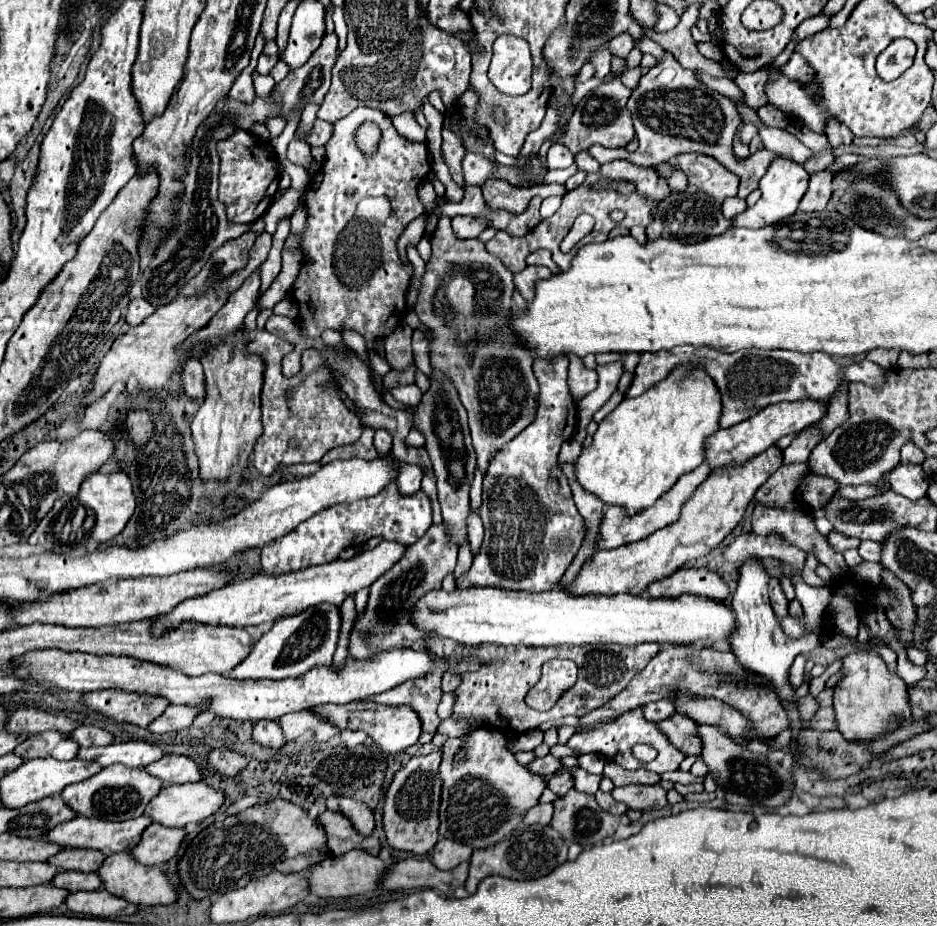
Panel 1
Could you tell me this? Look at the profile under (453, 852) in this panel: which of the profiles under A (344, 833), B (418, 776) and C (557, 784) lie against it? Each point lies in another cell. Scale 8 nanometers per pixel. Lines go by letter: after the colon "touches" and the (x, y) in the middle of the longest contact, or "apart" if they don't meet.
A: apart
B: touches (433, 847)
C: apart

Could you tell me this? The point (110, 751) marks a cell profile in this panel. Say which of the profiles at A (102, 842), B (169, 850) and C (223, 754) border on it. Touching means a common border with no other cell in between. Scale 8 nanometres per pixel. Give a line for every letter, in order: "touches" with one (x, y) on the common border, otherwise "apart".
A: apart
B: apart
C: apart

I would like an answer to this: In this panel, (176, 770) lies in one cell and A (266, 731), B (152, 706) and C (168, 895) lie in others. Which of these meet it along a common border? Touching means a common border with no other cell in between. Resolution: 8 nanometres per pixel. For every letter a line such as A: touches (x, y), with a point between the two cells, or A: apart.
A: apart
B: apart
C: apart

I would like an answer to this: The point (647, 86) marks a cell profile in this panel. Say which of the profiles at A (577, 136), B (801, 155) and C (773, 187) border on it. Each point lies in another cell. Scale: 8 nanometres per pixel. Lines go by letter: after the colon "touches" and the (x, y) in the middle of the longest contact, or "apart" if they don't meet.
A: touches (631, 114)
B: touches (771, 150)
C: touches (766, 170)

